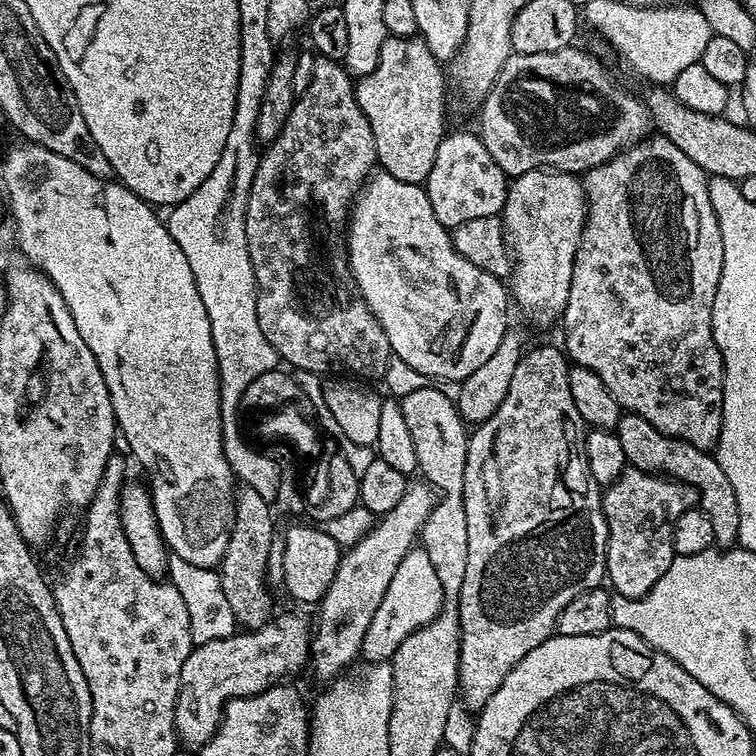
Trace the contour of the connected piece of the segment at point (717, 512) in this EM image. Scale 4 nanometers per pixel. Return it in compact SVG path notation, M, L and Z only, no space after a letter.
M633 412L621 415L615 426L618 442L622 442L622 450L626 453L629 465L641 468L643 472L663 474L673 480L680 480L696 488L698 506L710 518L714 525L714 538L720 546L732 546L737 543L738 534L738 500L734 498L734 486L730 486L730 478L722 466L718 466L715 455L711 451L690 446L690 442L679 440L673 436L662 434L646 418Z

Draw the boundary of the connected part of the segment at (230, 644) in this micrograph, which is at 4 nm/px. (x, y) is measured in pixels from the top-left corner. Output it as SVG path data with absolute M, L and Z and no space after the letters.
M296 612L273 615L268 623L255 630L240 630L230 638L218 638L193 647L182 666L180 693L174 710L176 734L181 741L202 746L215 736L224 707L237 696L253 696L271 684L292 678L310 660L312 650L310 620Z

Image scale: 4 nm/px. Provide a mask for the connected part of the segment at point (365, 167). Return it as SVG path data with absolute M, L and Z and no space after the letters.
M316 56L316 61L314 62L314 74L310 78L310 86L306 86L304 93L296 97L294 106L290 110L290 118L286 118L286 122L282 126L282 130L278 134L278 138L271 140L265 148L268 149L263 149L262 155L260 157L260 165L254 174L254 182L250 186L250 194L248 195L248 205L246 206L246 246L250 250L250 262L254 266L254 278L256 279L256 297L258 298L258 326L262 326L262 334L266 334L266 342L270 342L270 346L274 346L277 357L279 357L283 363L285 360L286 363L293 364L293 366L288 365L293 369L301 368L301 370L304 372L328 372L331 370L331 368L345 368L345 370L348 371L345 373L351 374L356 378L364 378L360 376L378 376L378 378L383 377L385 372L388 371L389 361L393 357L392 347L386 338L386 330L382 330L382 326L372 316L372 311L366 306L366 302L361 298L360 293L352 279L352 274L348 267L345 240L346 229L350 223L350 213L352 211L352 206L356 195L360 192L360 189L363 188L364 183L367 182L368 177L372 175L374 169L377 167L376 147L374 146L374 130L370 130L370 122L366 118L366 114L362 112L362 106L358 106L356 86L353 77L350 75L348 69L344 67L341 61L331 60L325 56Z

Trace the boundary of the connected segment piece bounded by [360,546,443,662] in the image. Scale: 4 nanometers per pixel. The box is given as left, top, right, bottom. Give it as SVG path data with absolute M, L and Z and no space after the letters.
M420 546L402 558L398 570L394 570L394 578L390 578L390 586L386 590L384 600L374 610L374 618L366 630L366 638L362 638L360 656L368 662L388 662L398 646L414 634L420 627L426 626L437 616L437 609L432 609L432 600L440 602L443 598L442 585L438 582L437 571L430 562L429 555Z

